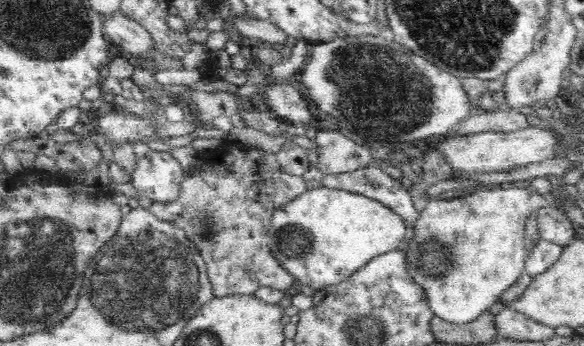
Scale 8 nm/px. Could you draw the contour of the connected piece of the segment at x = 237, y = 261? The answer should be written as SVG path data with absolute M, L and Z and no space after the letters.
M223 141L210 157L205 157L202 166L187 170L182 196L174 204L153 202L149 211L186 231L196 243L206 261L215 296L254 295L261 286L293 292L299 285L296 277L274 257L268 236L276 210L306 192L304 179L284 171L274 154L229 141Z

